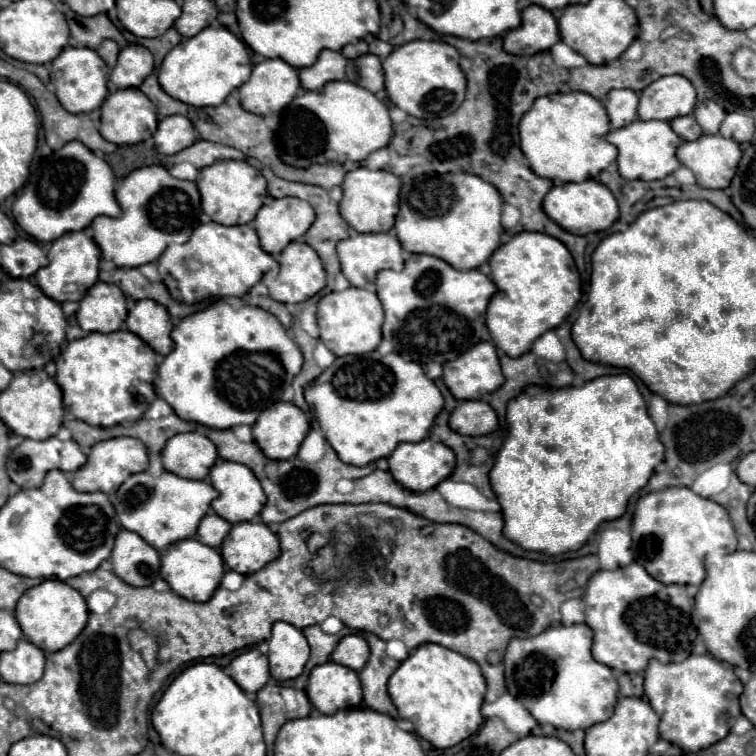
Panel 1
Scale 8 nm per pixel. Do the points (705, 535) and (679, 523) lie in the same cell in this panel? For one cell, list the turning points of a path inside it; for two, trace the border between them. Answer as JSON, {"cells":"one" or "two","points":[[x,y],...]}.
{"cells":"one","points":[[697,521]]}

